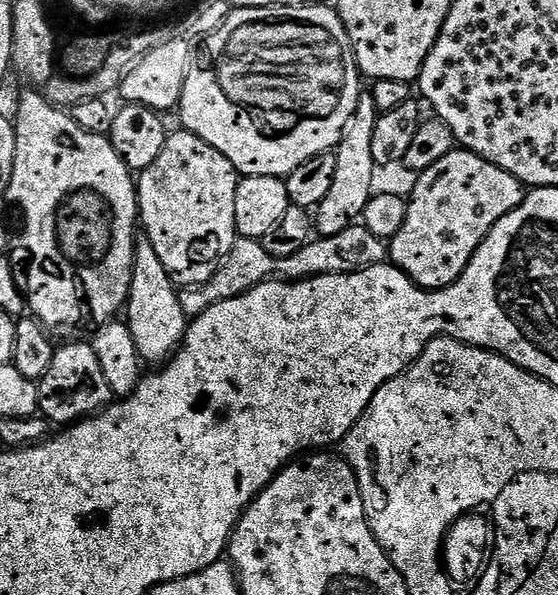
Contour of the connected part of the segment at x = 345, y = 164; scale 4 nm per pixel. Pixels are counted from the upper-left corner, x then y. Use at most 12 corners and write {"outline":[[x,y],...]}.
{"outline":[[360,91],[334,149],[329,194],[313,212],[316,233],[362,217],[376,191],[371,147],[376,115]]}

